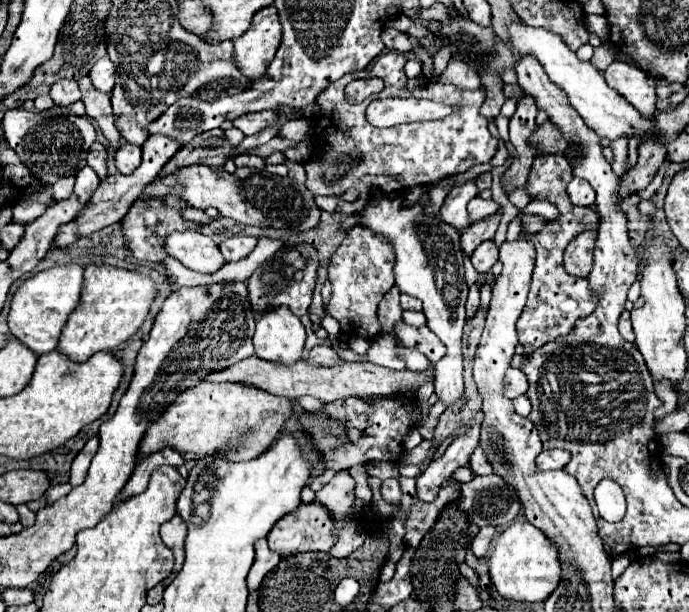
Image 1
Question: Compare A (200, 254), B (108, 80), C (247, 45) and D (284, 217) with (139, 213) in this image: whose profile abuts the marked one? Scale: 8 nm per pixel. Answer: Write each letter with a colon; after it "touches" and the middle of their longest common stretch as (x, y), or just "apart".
A: touches (172, 232)
B: apart
C: apart
D: touches (167, 195)

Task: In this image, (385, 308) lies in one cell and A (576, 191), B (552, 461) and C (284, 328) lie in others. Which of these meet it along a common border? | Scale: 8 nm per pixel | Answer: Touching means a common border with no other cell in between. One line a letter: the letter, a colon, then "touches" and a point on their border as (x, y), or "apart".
A: apart
B: apart
C: apart

